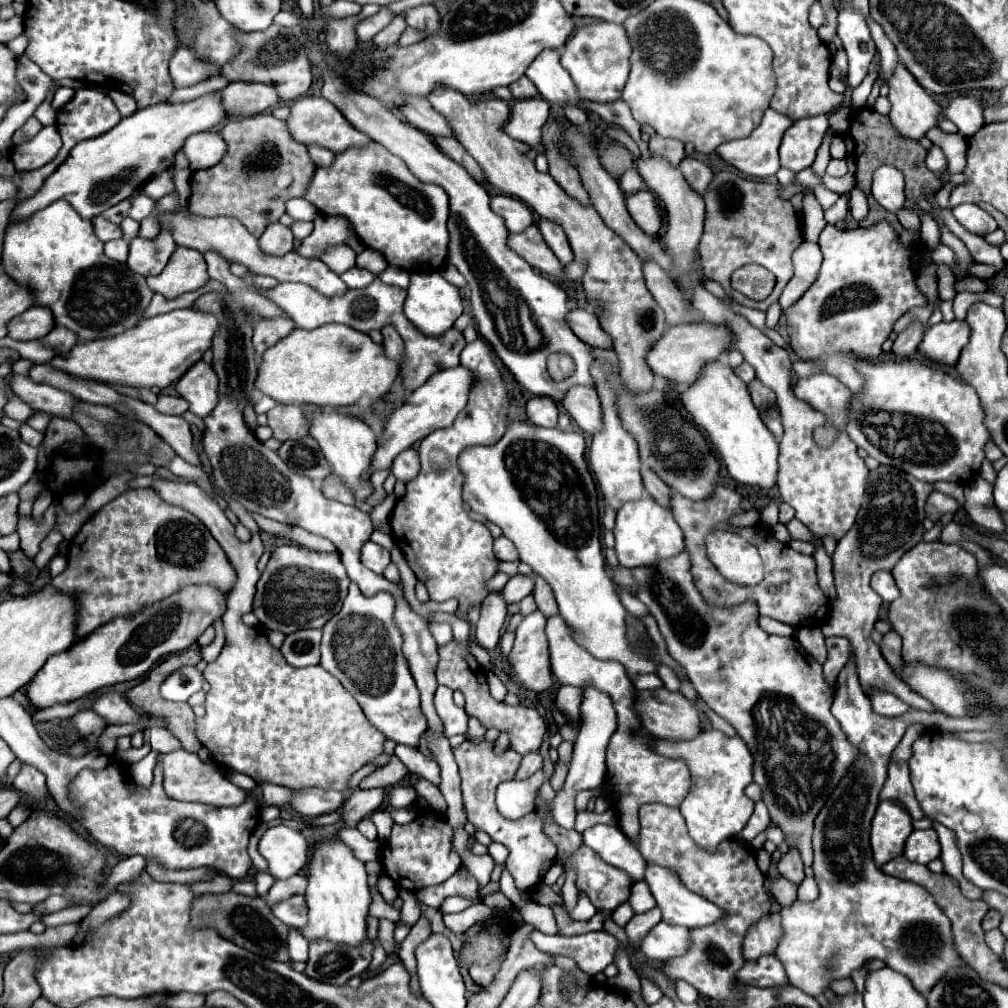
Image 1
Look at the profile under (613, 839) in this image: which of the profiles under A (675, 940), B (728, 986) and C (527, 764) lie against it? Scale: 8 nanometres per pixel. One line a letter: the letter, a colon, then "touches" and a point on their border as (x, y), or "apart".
A: apart
B: touches (640, 853)
C: apart

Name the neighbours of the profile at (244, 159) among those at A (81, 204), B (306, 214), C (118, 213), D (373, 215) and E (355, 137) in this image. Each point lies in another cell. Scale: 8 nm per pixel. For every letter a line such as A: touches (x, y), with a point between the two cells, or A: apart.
A: touches (223, 123)
B: touches (288, 200)
C: apart
D: touches (309, 181)
E: touches (293, 135)

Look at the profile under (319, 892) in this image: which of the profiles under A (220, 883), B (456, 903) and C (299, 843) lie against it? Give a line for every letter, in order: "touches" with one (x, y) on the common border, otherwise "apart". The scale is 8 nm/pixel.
A: apart
B: apart
C: touches (310, 858)

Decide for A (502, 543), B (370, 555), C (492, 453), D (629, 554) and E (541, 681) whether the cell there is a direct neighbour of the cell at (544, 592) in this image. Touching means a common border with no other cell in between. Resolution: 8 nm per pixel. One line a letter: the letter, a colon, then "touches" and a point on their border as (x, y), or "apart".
A: apart
B: apart
C: touches (551, 590)
D: apart
E: touches (542, 614)

